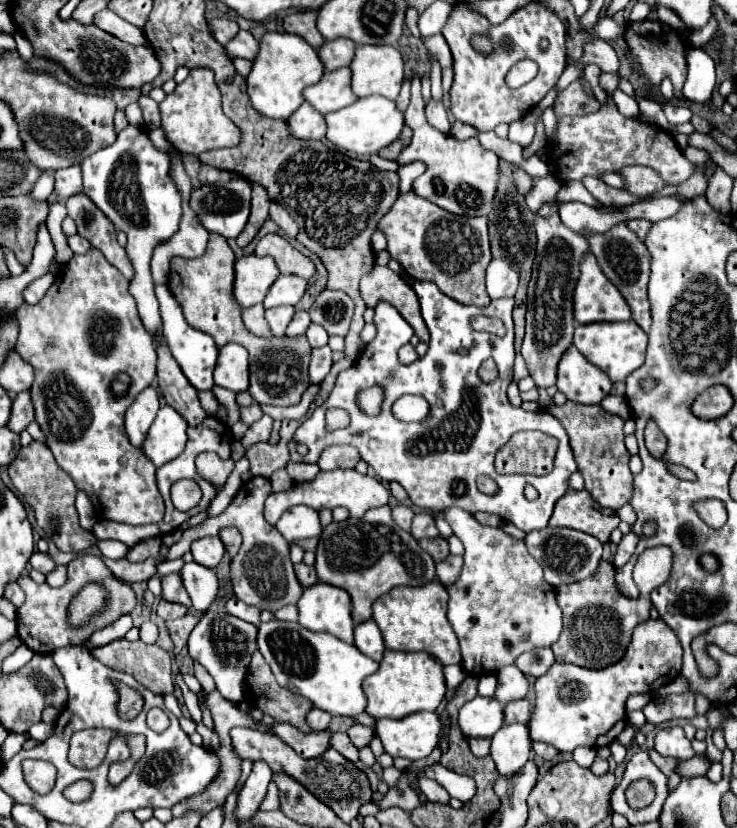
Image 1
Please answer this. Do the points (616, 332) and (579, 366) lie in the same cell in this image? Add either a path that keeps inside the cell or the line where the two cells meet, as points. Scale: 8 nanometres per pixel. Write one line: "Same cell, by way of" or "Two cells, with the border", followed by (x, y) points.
Two cells, with the border (573, 345), (590, 363), (597, 365), (610, 377), (614, 383)

